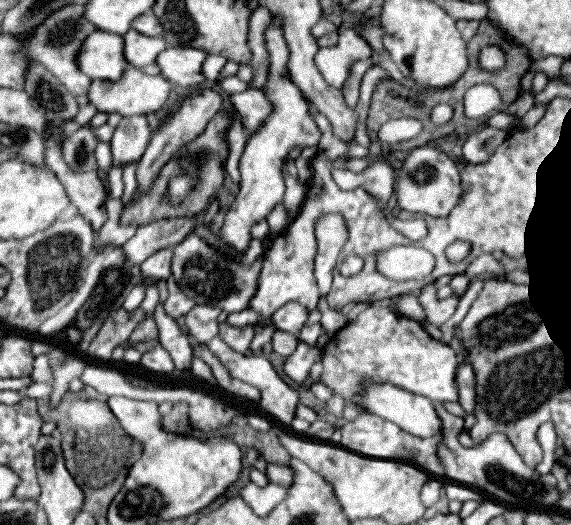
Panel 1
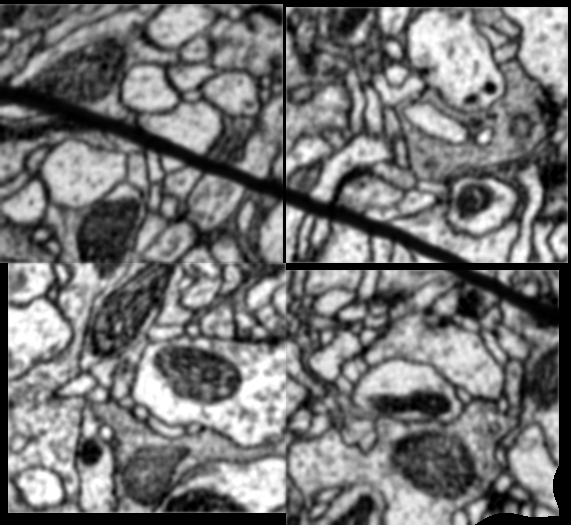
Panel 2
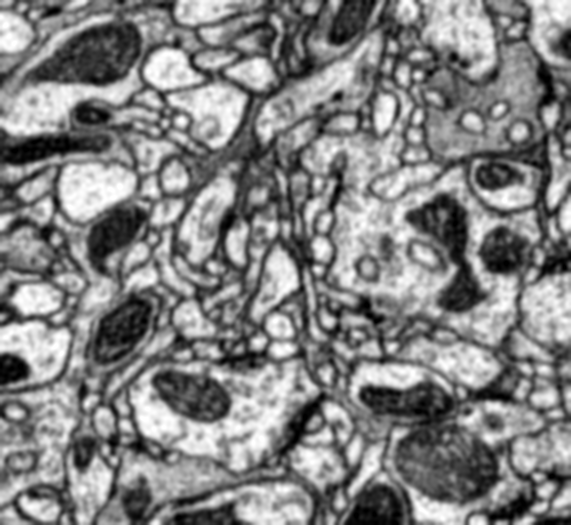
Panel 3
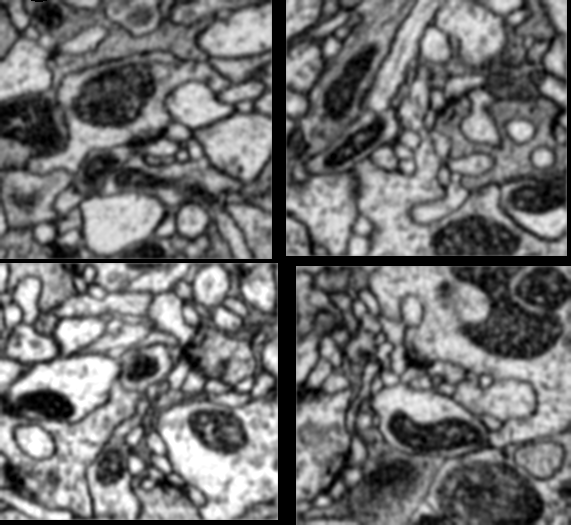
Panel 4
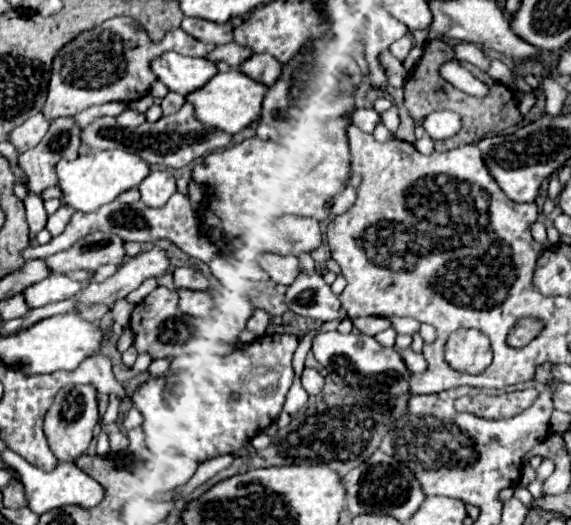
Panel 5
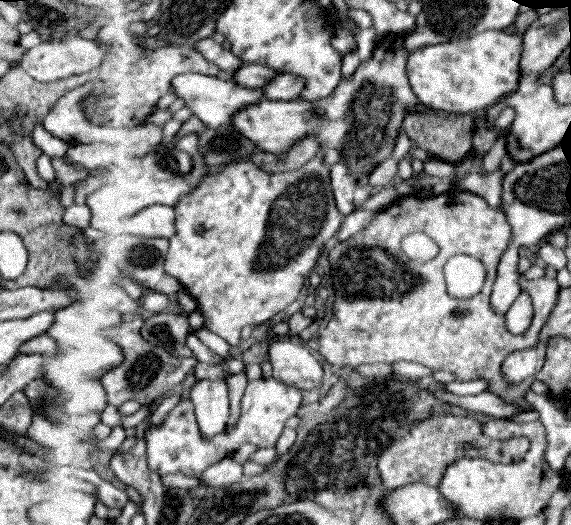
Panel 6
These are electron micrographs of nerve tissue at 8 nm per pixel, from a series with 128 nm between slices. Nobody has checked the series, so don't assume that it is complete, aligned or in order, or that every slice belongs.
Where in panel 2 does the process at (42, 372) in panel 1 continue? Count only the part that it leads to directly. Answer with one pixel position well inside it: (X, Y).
(103, 372)

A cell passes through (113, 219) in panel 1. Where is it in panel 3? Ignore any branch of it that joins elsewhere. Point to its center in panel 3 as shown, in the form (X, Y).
(137, 256)

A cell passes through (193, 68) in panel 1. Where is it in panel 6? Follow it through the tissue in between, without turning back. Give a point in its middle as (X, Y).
(283, 87)

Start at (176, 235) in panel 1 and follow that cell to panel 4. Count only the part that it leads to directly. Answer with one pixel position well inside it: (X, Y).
(128, 335)

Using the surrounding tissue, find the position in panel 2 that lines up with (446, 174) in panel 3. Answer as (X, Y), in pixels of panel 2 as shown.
(437, 196)

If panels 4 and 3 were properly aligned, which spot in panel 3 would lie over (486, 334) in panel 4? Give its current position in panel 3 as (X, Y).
(448, 296)

